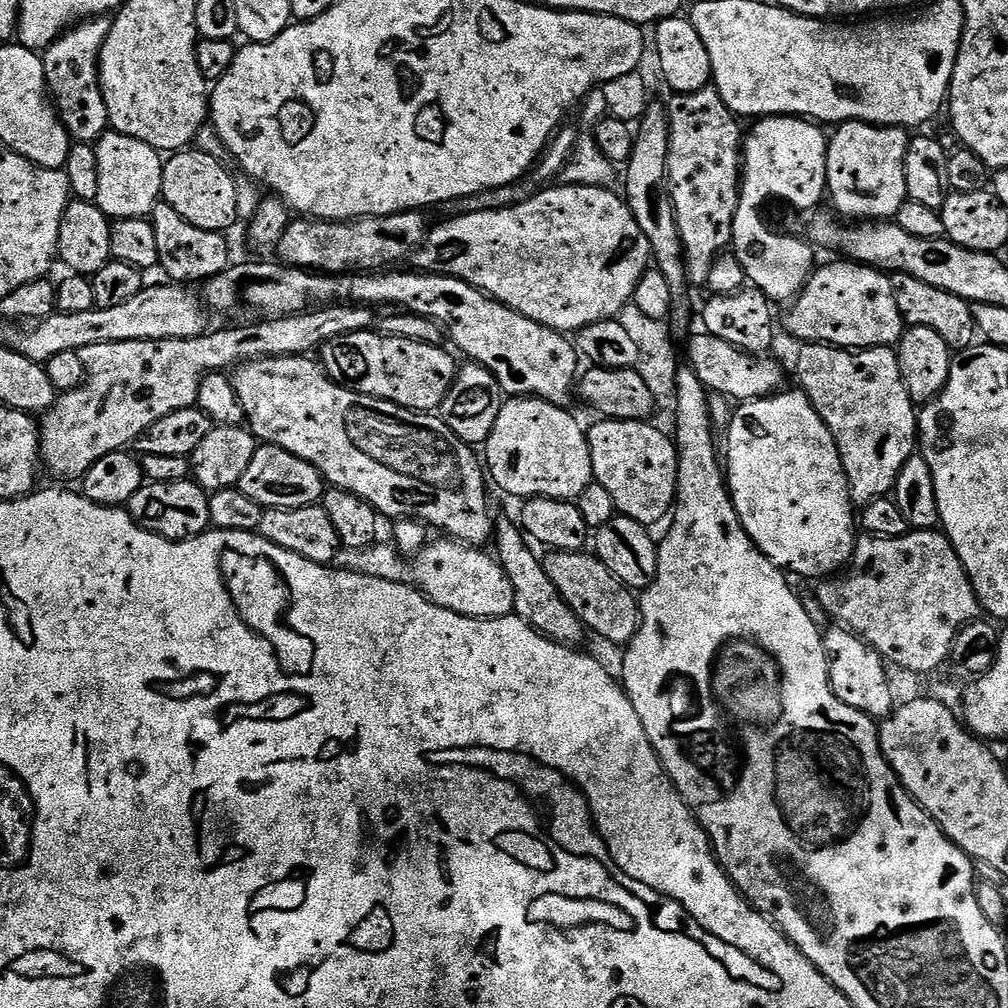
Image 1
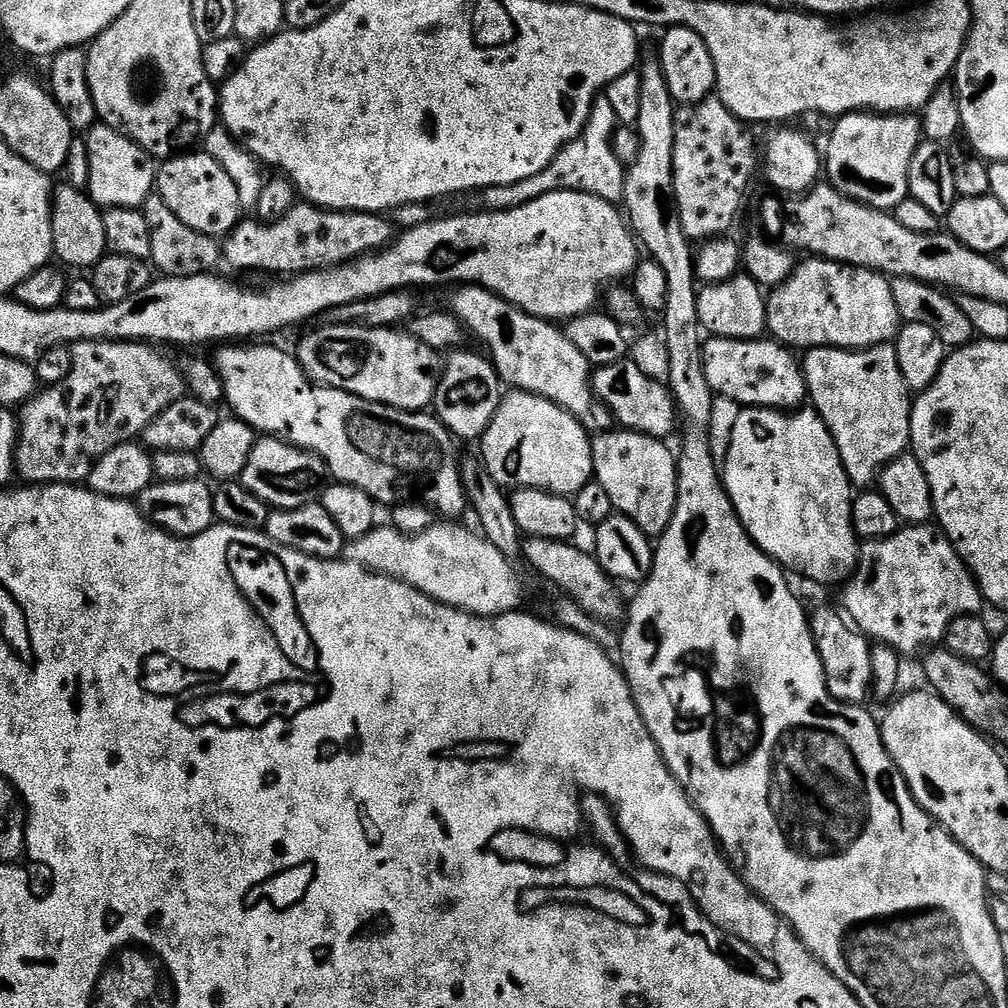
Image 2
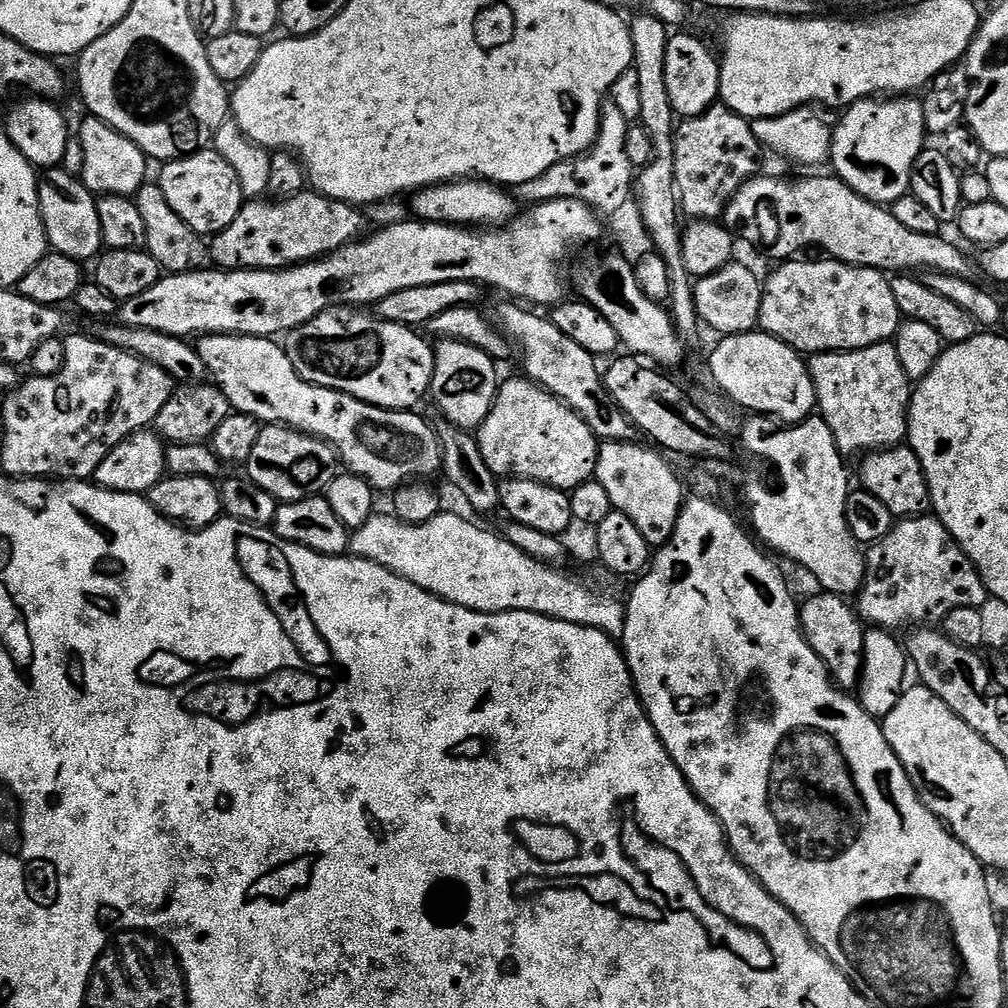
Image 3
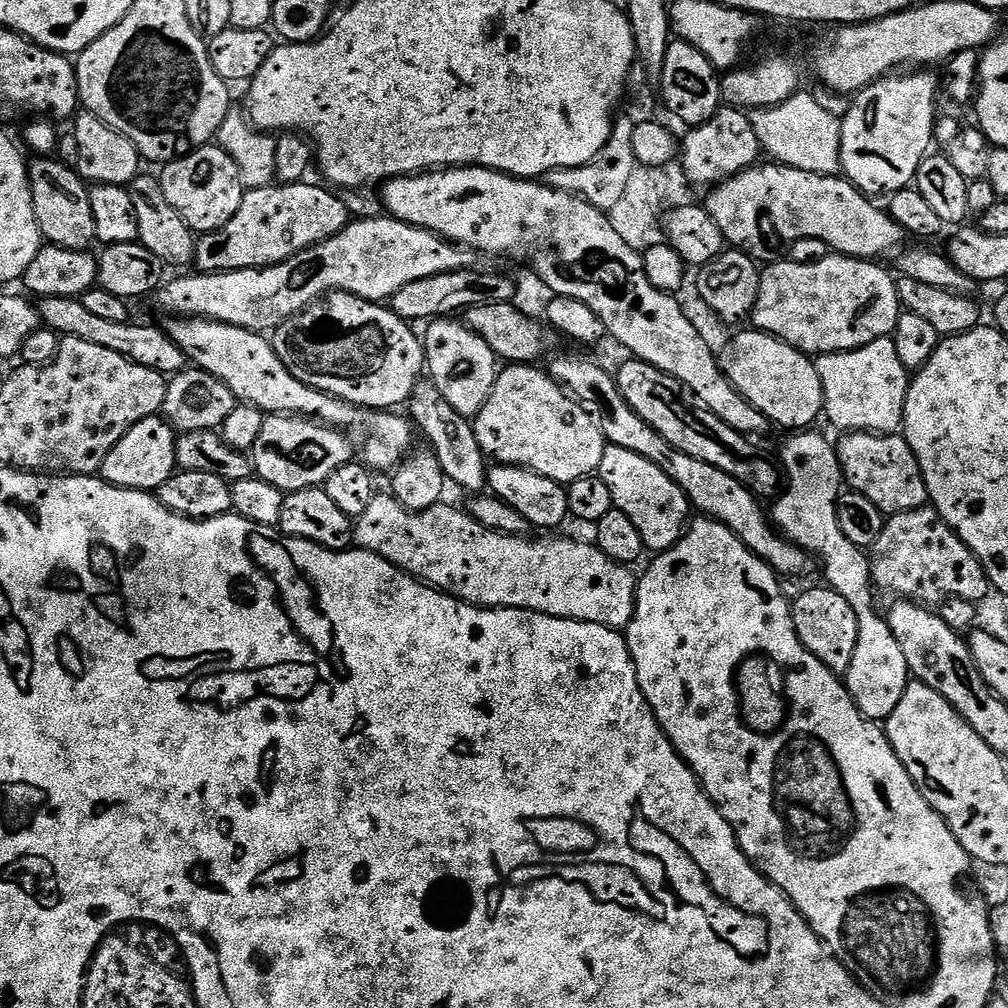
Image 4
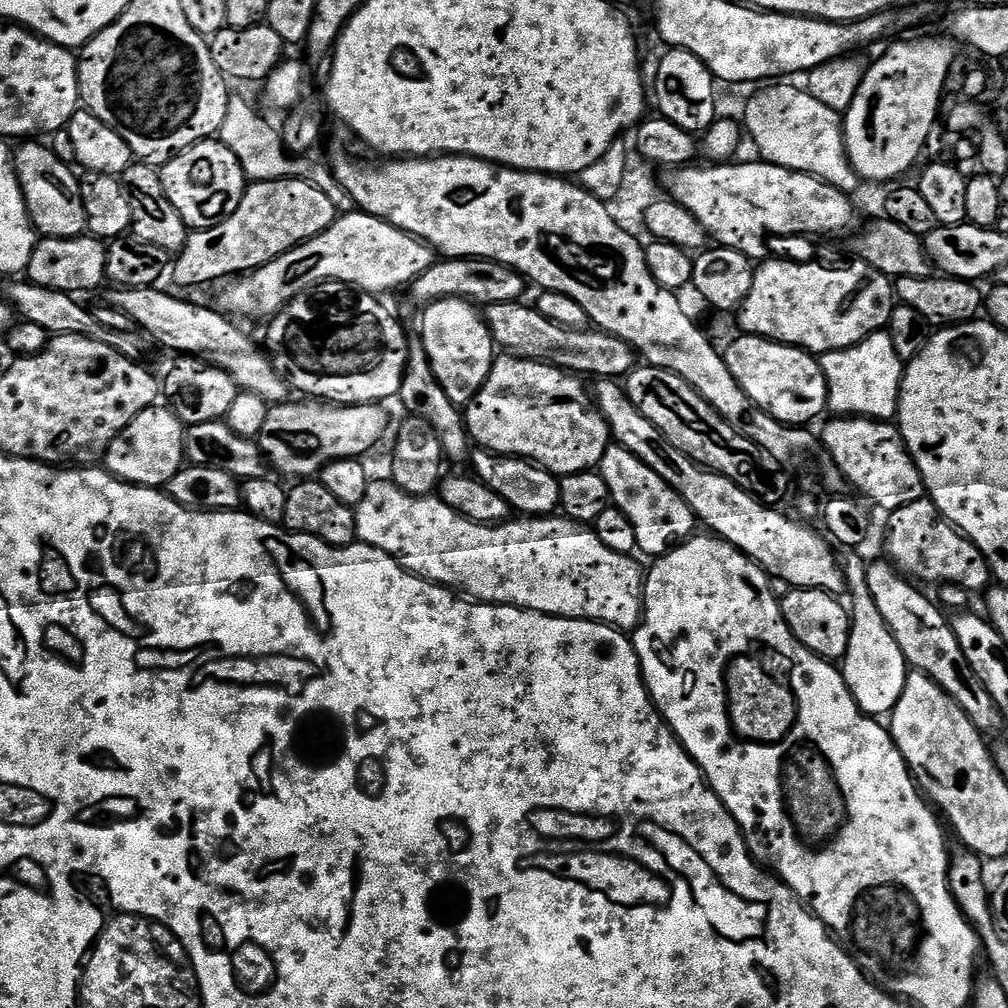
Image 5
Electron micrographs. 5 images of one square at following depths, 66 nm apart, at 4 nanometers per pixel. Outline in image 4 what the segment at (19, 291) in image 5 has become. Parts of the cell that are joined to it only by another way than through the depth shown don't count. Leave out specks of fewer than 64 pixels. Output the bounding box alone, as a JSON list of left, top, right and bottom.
[38,296,186,378]

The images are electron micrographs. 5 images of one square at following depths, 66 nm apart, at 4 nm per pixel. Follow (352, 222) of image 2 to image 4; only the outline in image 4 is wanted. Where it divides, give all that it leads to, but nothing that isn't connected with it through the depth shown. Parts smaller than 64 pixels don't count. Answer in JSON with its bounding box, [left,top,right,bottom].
[194,182,350,274]

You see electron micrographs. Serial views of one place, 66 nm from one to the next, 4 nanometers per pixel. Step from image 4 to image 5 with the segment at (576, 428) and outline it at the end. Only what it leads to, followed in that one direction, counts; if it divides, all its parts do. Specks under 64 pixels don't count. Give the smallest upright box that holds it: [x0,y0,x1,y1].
[464,354,610,478]

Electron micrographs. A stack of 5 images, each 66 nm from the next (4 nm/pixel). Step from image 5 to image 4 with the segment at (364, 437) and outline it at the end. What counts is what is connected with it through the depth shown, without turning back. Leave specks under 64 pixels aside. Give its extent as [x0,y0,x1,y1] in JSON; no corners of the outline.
[250,414,354,494]

